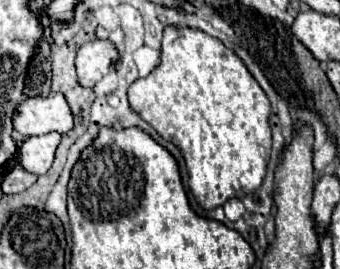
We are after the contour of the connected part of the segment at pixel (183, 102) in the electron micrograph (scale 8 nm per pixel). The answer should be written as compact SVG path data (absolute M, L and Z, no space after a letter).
M169 24L163 30L161 60L157 68L129 86L129 102L163 138L181 148L189 170L191 192L201 206L215 208L237 194L243 198L261 186L271 154L271 104L243 60L219 38L195 28Z

